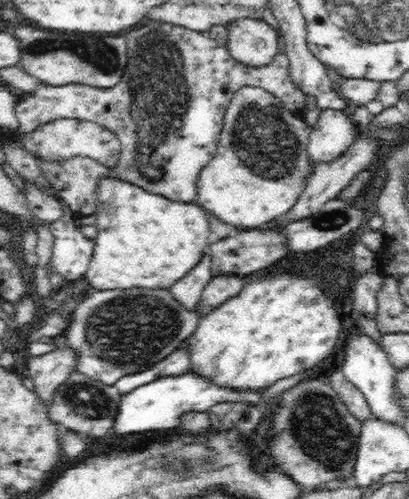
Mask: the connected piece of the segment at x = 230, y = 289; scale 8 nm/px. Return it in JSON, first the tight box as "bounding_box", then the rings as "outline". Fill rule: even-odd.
{"bounding_box":[201,275,247,311],"outline":[[[221,275],[214,277],[201,296],[201,308],[211,311],[235,297],[243,289],[247,278],[238,275]]]}

